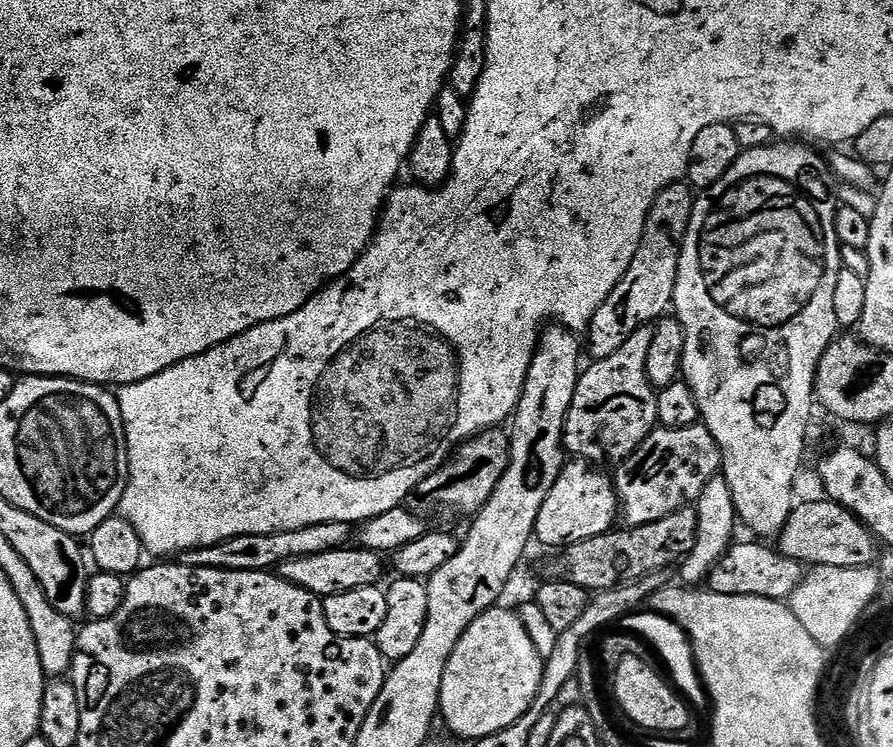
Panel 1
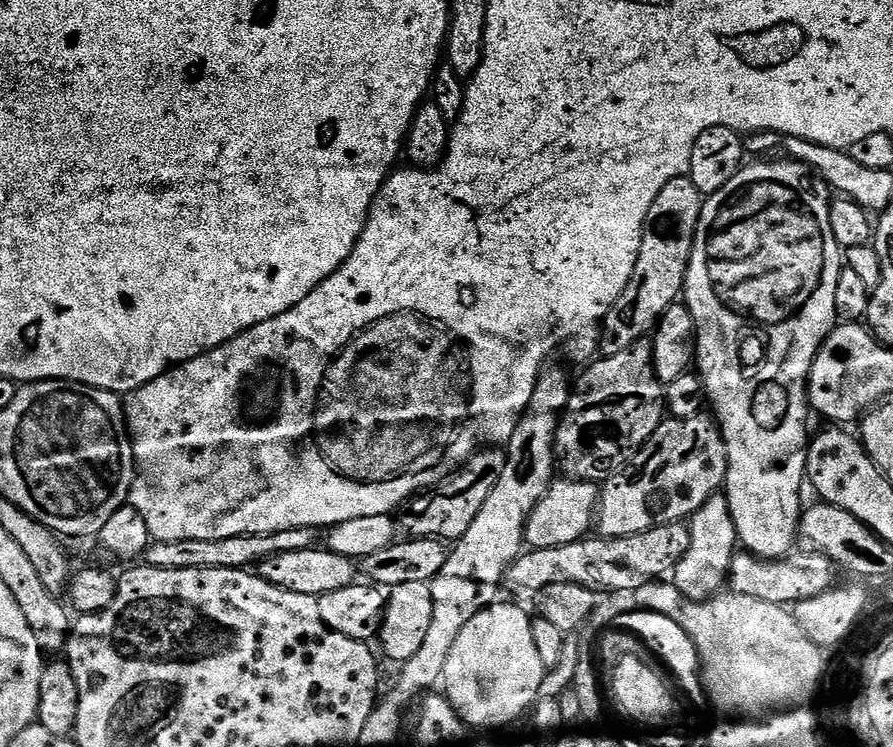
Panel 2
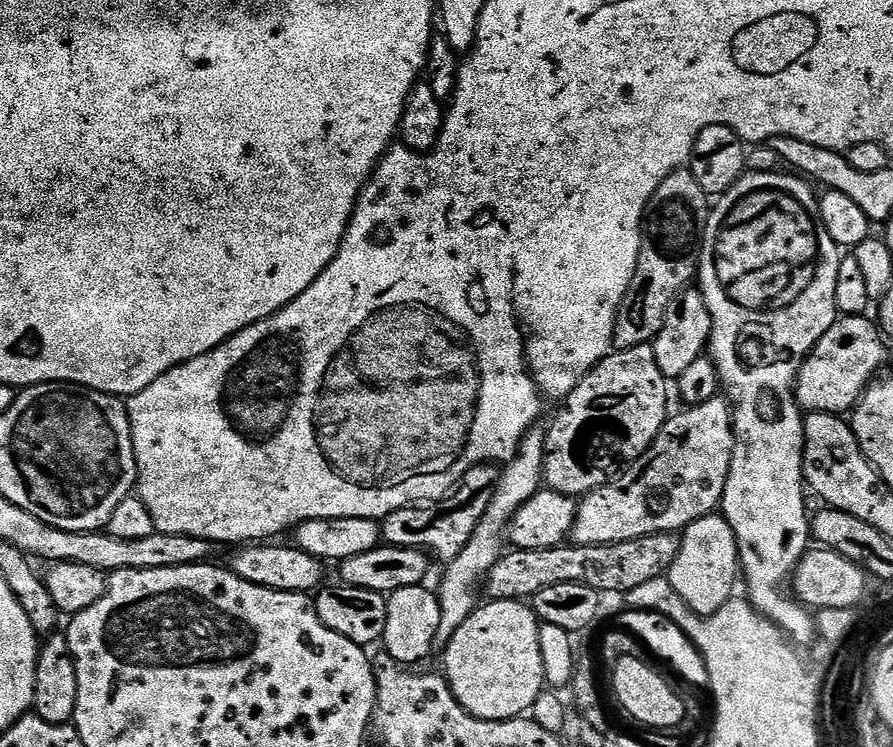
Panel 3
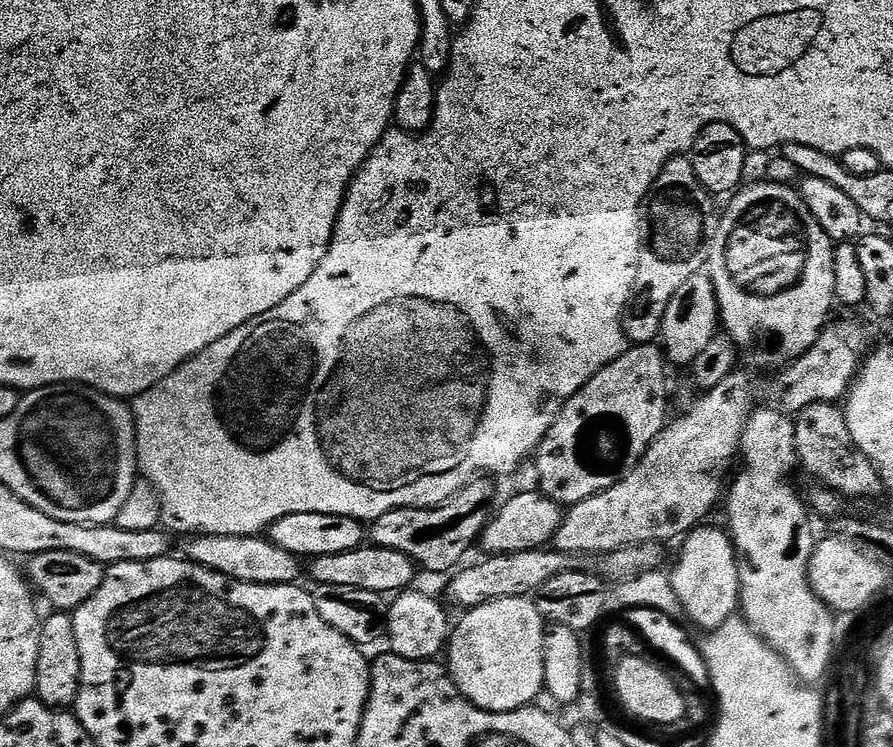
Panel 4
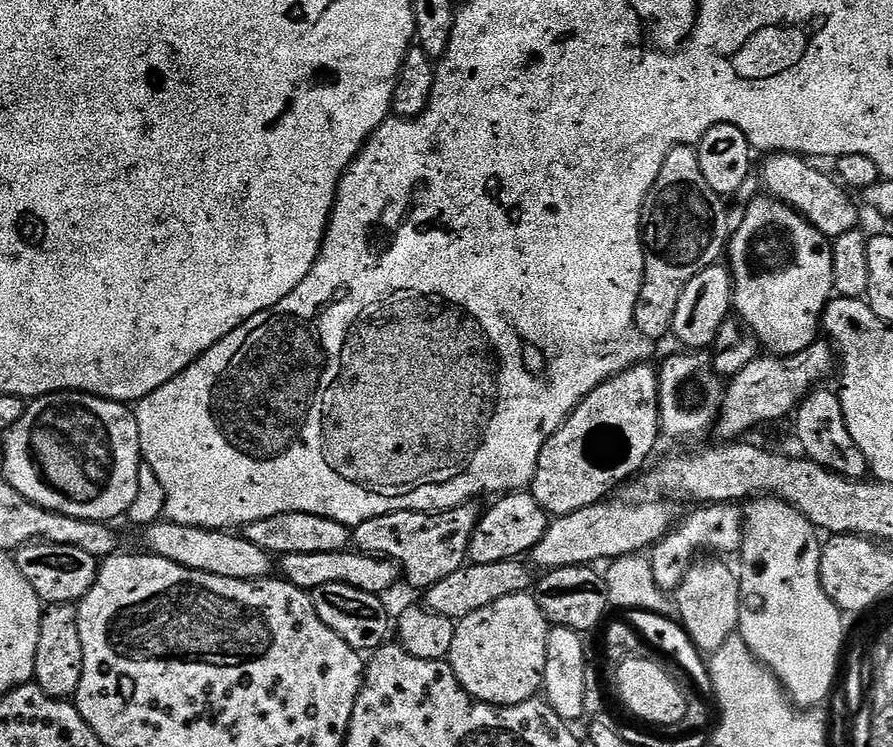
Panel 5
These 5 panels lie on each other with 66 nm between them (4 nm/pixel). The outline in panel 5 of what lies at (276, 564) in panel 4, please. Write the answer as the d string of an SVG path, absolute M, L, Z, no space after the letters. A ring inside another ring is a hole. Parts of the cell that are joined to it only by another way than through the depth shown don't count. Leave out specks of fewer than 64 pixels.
M165 518L157 524L147 525L143 529L144 544L153 556L161 556L170 562L178 562L178 566L186 566L190 570L198 570L202 574L218 574L218 578L238 578L239 580L267 580L273 575L274 560L269 552L254 546L254 542L245 540L243 535L233 534L228 530L218 528L191 528L174 524Z

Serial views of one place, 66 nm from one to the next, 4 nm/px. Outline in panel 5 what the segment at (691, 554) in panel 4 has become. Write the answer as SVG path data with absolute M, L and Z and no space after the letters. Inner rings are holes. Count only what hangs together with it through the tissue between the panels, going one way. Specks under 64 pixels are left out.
M719 559L703 560L693 563L689 568L674 594L674 606L684 631L696 647L703 653L711 654L720 649L739 629L740 579L733 569L731 571L724 563L716 561Z

